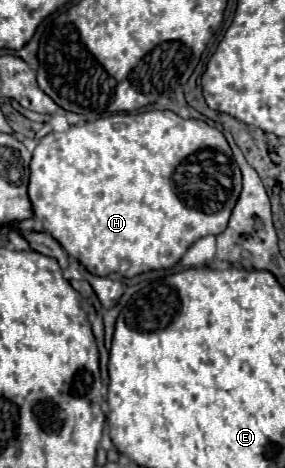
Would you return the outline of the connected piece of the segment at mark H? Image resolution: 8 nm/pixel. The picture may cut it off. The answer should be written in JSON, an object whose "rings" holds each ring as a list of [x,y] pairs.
{"rings":[[[148,110],[138,113],[113,113],[112,115],[104,115],[86,123],[86,125],[72,125],[68,131],[62,133],[48,133],[46,137],[42,137],[32,153],[32,161],[30,161],[30,185],[28,185],[28,195],[34,207],[34,217],[44,219],[44,231],[50,233],[66,251],[70,257],[78,259],[92,275],[112,275],[112,273],[120,273],[124,277],[134,277],[140,275],[144,271],[154,271],[154,269],[168,269],[172,265],[176,265],[182,255],[186,253],[186,249],[198,241],[204,235],[216,235],[222,233],[228,225],[230,213],[236,205],[236,197],[240,195],[242,189],[242,175],[240,169],[232,157],[232,149],[226,141],[226,137],[206,125],[200,119],[182,119],[176,113],[169,110]]]}

